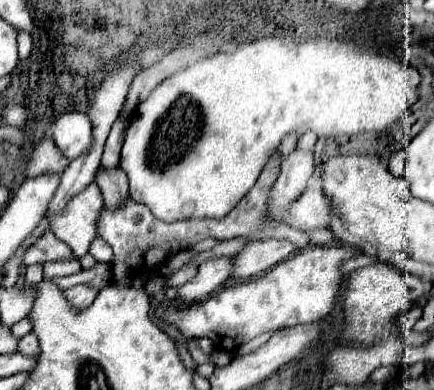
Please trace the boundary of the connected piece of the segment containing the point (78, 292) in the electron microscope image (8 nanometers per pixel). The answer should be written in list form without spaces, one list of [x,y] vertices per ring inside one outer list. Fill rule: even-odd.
[[[74,286],[74,288],[64,290],[64,298],[68,300],[68,304],[72,308],[84,310],[84,308],[88,308],[94,302],[96,288],[90,288],[90,286]]]

